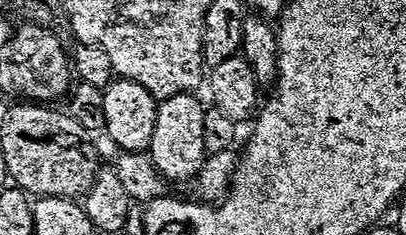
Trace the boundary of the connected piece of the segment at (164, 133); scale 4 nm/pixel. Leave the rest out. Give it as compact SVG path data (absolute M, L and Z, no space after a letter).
M181 92L161 101L158 106L156 130L152 130L148 155L160 170L160 174L170 182L193 181L208 155L204 146L204 104L201 104L196 97L197 95L189 92Z

